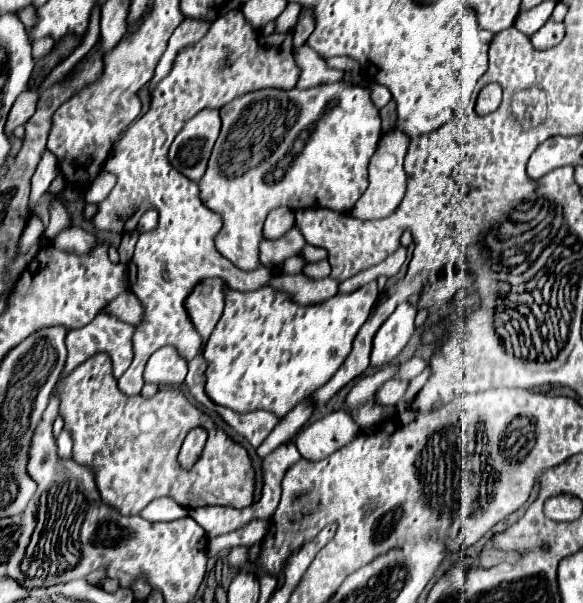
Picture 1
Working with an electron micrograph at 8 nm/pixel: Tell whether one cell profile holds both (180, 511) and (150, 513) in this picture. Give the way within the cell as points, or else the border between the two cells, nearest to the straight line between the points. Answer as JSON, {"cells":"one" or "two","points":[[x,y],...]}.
{"cells":"one","points":[[165,513]]}

